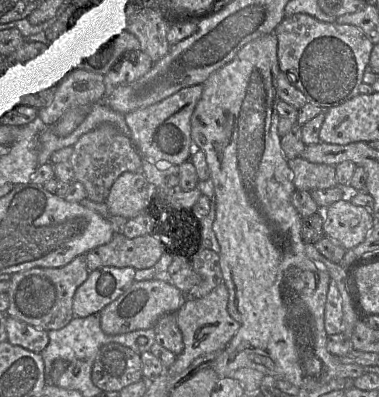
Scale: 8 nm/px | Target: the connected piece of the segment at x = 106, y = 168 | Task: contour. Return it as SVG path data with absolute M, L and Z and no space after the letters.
M102 124L83 134L74 144L69 161L74 170L74 179L84 185L87 198L97 203L106 201L113 183L121 174L142 172L143 167L143 157L133 145L130 137L111 124Z

